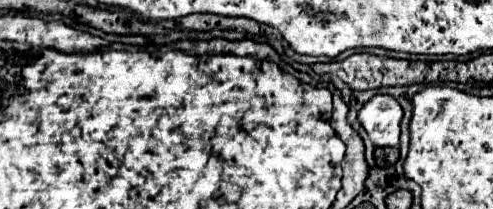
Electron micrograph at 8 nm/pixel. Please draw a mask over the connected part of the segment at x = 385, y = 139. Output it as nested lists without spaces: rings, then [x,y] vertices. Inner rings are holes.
[[[374,95],[360,111],[358,121],[378,147],[398,147],[402,107],[392,95]]]

